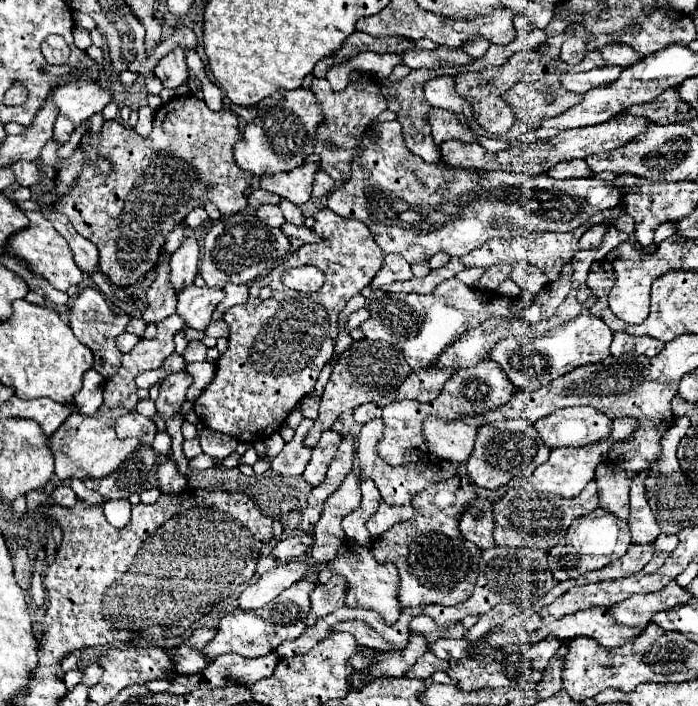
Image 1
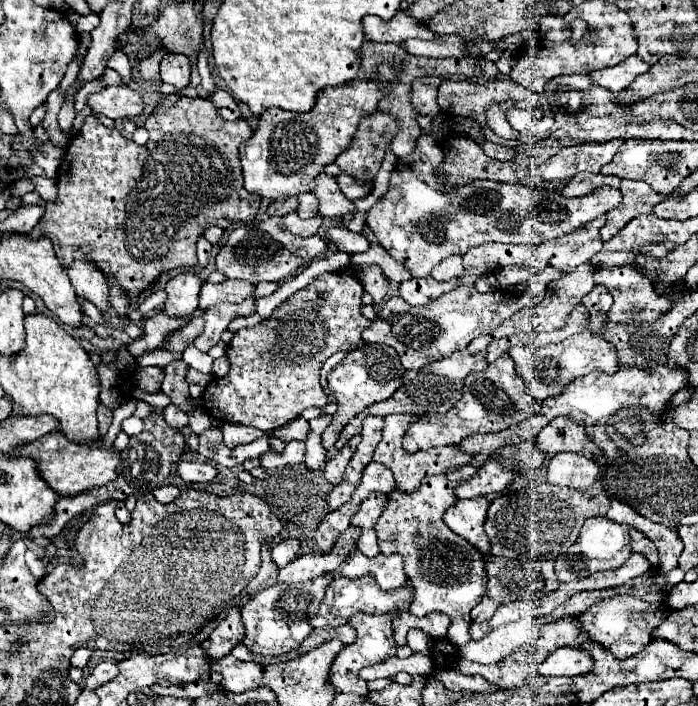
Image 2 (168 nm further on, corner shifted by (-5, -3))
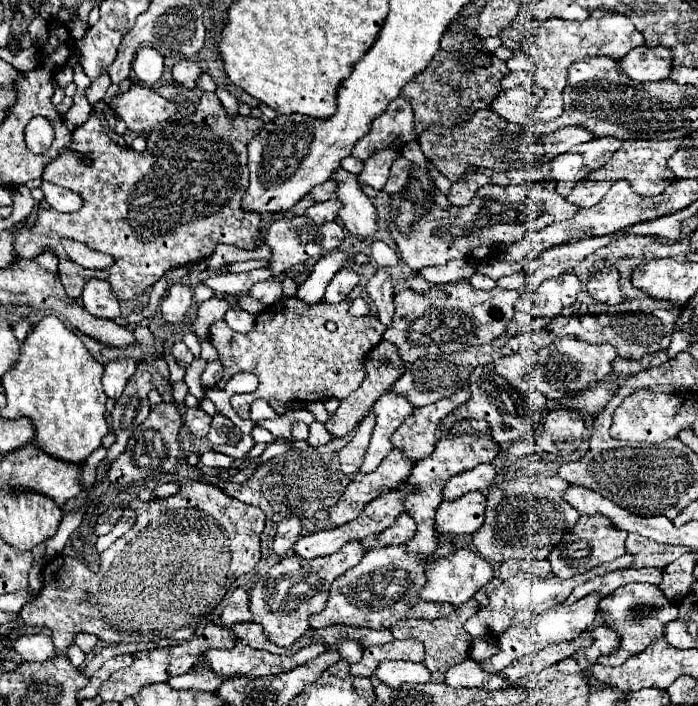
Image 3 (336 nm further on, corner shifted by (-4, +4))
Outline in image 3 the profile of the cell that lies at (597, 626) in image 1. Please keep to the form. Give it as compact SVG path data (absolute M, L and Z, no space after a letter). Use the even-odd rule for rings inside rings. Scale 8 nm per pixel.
M628 583L616 589L611 595L601 599L599 603L599 613L601 619L607 627L613 627L617 635L621 635L621 647L613 655L602 656L599 658L601 665L621 665L627 657L641 653L651 641L663 637L663 625L677 619L677 607L672 605L664 596L663 592L655 585L649 583ZM637 605L654 606L654 611L642 611L637 609Z

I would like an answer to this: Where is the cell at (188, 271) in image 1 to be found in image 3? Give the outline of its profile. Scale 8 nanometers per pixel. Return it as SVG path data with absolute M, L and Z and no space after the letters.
M171 285L167 297L161 299L161 315L167 323L181 323L185 313L191 307L191 287L189 285Z

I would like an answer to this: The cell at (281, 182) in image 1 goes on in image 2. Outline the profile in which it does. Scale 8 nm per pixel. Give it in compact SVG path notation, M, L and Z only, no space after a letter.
M330 174L318 176L314 192L320 202L320 214L326 218L344 218L356 210L354 202L342 194L336 178Z

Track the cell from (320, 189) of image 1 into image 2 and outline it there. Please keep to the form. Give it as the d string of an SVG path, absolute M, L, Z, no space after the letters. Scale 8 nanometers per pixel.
M340 174L340 176L338 176L338 184L342 186L342 192L344 192L350 200L358 200L358 198L364 198L364 196L370 194L370 190L372 190L372 186L374 186L374 180L364 186L364 184L356 182L356 178L354 178L352 174Z

